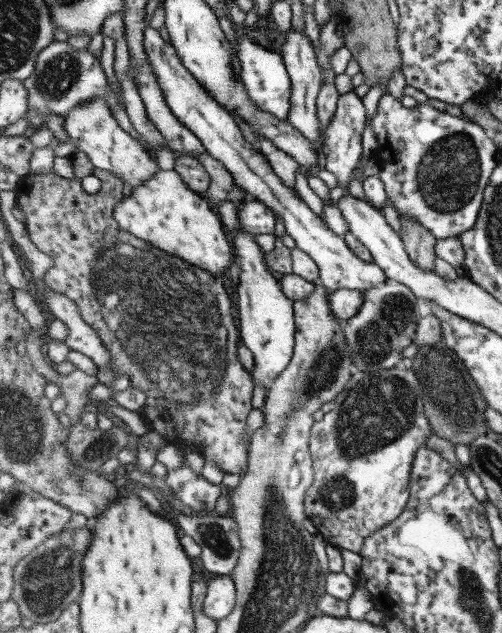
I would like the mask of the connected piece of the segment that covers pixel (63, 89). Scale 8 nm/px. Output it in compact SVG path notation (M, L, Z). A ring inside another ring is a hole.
M54 41L38 56L35 73L24 80L24 85L28 88L29 105L26 122L22 126L30 125L36 129L46 126L48 114L58 114L66 118L74 108L102 96L110 104L118 123L130 135L141 139L138 129L132 125L132 119L128 119L122 96L119 97L108 85L108 77L100 65L100 57L92 55L86 49L78 50L66 42Z

